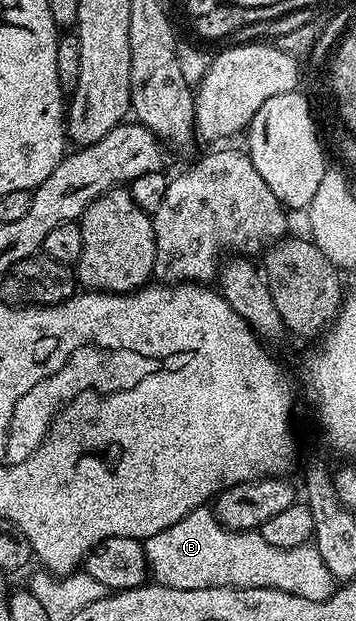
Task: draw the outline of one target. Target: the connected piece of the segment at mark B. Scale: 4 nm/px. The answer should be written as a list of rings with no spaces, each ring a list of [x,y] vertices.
[[[208,506],[195,508],[143,545],[151,579],[168,588],[273,588],[293,592],[298,598],[325,600],[338,587],[326,562],[322,562],[322,554],[311,543],[282,550],[270,546],[259,531],[231,532],[217,522],[215,511]]]

